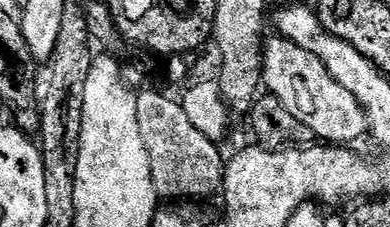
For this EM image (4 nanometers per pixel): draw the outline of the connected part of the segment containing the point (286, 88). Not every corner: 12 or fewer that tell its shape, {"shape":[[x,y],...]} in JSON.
{"shape":[[267,39],[262,84],[330,146],[366,111],[316,54]]}

